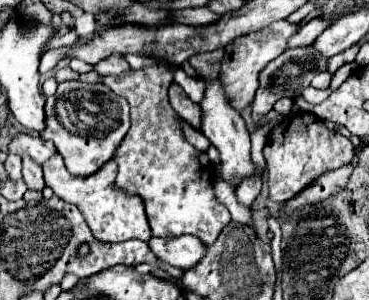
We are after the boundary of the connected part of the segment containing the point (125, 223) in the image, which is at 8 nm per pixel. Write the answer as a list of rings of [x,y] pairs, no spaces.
[[[55,153],[51,159],[47,159],[47,163],[41,165],[43,167],[43,177],[45,177],[45,185],[49,189],[53,189],[53,193],[63,199],[65,203],[73,203],[85,217],[91,233],[95,235],[95,239],[99,241],[125,241],[125,239],[141,239],[141,241],[149,241],[151,231],[149,231],[149,223],[145,217],[145,207],[143,207],[143,199],[139,195],[131,195],[123,189],[117,189],[115,185],[115,175],[117,175],[117,163],[111,159],[107,161],[95,175],[89,177],[75,177],[71,175],[59,153]]]

